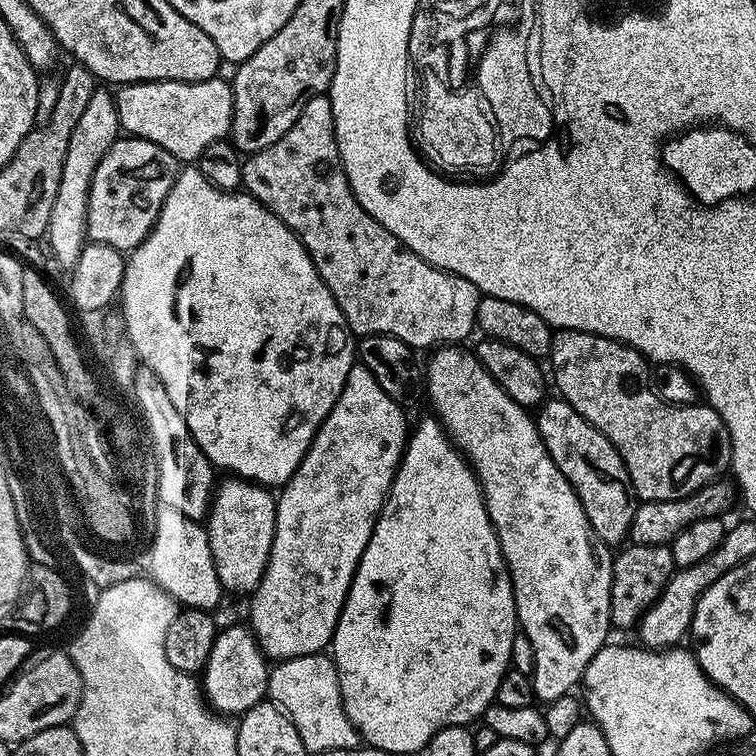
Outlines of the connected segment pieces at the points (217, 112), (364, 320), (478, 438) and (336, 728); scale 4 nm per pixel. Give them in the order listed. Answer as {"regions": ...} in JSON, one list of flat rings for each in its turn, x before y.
{"regions":[[[221,78,185,84,176,81,160,83,134,83,119,89,115,97,120,114,120,127,125,133,141,140,152,140,159,148,165,148,177,161,192,162,195,156,203,157,210,142,223,140,232,128,232,88]],[[327,95,314,97,302,110,298,122,294,122,282,138,254,154,244,166,243,187,271,208,300,237,318,274,334,294,349,328,357,337,393,336,413,350,421,350,431,349,439,342,464,342,474,332,482,293,466,278,435,268,414,254,356,200,340,160,336,143,336,114]],[[440,346,432,354,432,361,426,364,426,392,432,395,432,404,440,415,438,420,447,439,467,458,480,482,484,505,500,543,500,553,512,576,515,617,523,635,532,643,534,679,530,684,531,691,540,688,540,695,535,698,540,702,545,696,552,696,556,701,556,692,567,697,571,688,584,679,584,673,580,671,580,668,588,669,584,660,590,663,588,656,594,658,600,653,596,644,605,647,600,642,600,636,605,636,604,620,613,620,613,582,608,579,608,568,600,572,601,567,592,564,596,556,588,556,588,540,584,540,586,514,580,516,582,508,576,508,579,500,576,489,550,458,537,421,533,417,531,420,528,417,531,415,498,386,475,351,468,349,467,352,464,346]],[[331,655,299,656,277,663,268,673,267,695,271,703,290,718,294,730,298,730,298,738,302,738,302,746,306,746,309,754,330,754,334,750,355,748,361,743,360,733,350,723,344,709,336,661]]]}

